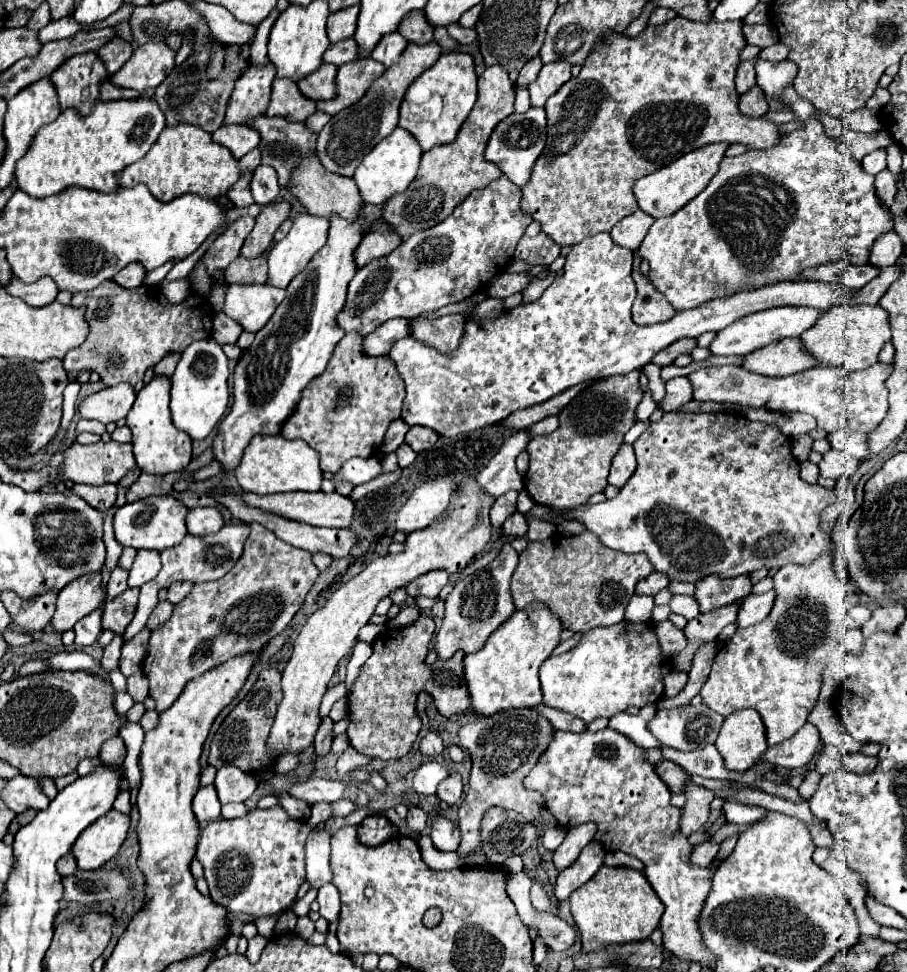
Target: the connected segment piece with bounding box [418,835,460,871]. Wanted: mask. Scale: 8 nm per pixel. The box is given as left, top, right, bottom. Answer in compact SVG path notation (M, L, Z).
M422 835L422 837L420 837L418 847L420 847L420 853L422 853L424 863L426 863L430 869L444 871L444 869L458 869L458 865L460 865L460 855L458 855L456 851L454 851L454 853L438 851L438 849L432 845L432 839L430 839L428 835Z

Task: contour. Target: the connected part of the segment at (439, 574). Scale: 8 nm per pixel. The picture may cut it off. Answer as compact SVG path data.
M436 569L436 571L428 571L420 577L416 577L414 581L410 581L406 585L406 591L408 595L416 597L416 595L424 595L424 597L438 597L438 593L442 591L442 587L448 583L448 573L442 571L442 569Z

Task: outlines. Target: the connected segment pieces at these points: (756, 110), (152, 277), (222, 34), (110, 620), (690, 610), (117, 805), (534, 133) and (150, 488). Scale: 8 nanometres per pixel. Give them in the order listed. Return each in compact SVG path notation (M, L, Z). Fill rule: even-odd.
M754 85L748 93L744 93L740 97L740 111L748 117L762 117L766 111L768 111L768 103L766 103L766 97L764 97L764 91Z
M168 261L168 263L164 263L162 267L158 267L158 269L150 271L150 273L146 275L144 283L146 283L146 285L158 285L158 283L164 279L164 275L174 267L174 263L176 263L176 261Z
M194 1L190 3L208 23L210 35L220 39L222 43L250 43L250 39L256 33L256 27L236 21L224 7L210 5L206 1Z
M134 587L134 589L126 589L116 599L106 601L102 627L112 629L114 633L124 633L134 617L134 611L138 605L138 595L140 595L140 591Z
M674 595L674 597L670 599L670 603L668 603L668 605L670 605L672 613L684 615L686 619L694 619L694 615L700 615L696 599L694 599L694 597L690 597L690 595Z
M120 791L116 801L114 801L114 809L120 813L130 813L132 803L130 803L130 791Z
M532 107L526 113L512 113L508 119L500 121L496 125L496 131L492 133L488 147L486 147L486 159L496 163L502 173L516 183L518 187L524 187L530 181L532 167L546 145L546 111L544 107Z
M142 473L138 477L138 481L126 491L126 501L134 503L134 501L150 497L150 495L166 495L178 477L180 477L180 473L168 473L168 475Z

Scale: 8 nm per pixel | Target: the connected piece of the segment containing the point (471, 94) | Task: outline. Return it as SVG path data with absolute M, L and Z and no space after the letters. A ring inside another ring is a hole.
M444 53L430 69L426 69L406 91L404 103L402 103L402 113L400 113L400 127L408 129L418 143L422 145L424 151L428 151L432 145L440 143L452 143L456 139L458 129L462 123L468 119L468 113L472 111L476 103L476 71L474 71L474 59L470 53ZM432 93L438 93L444 101L442 115L436 121L414 121L410 119L410 99L430 99Z

